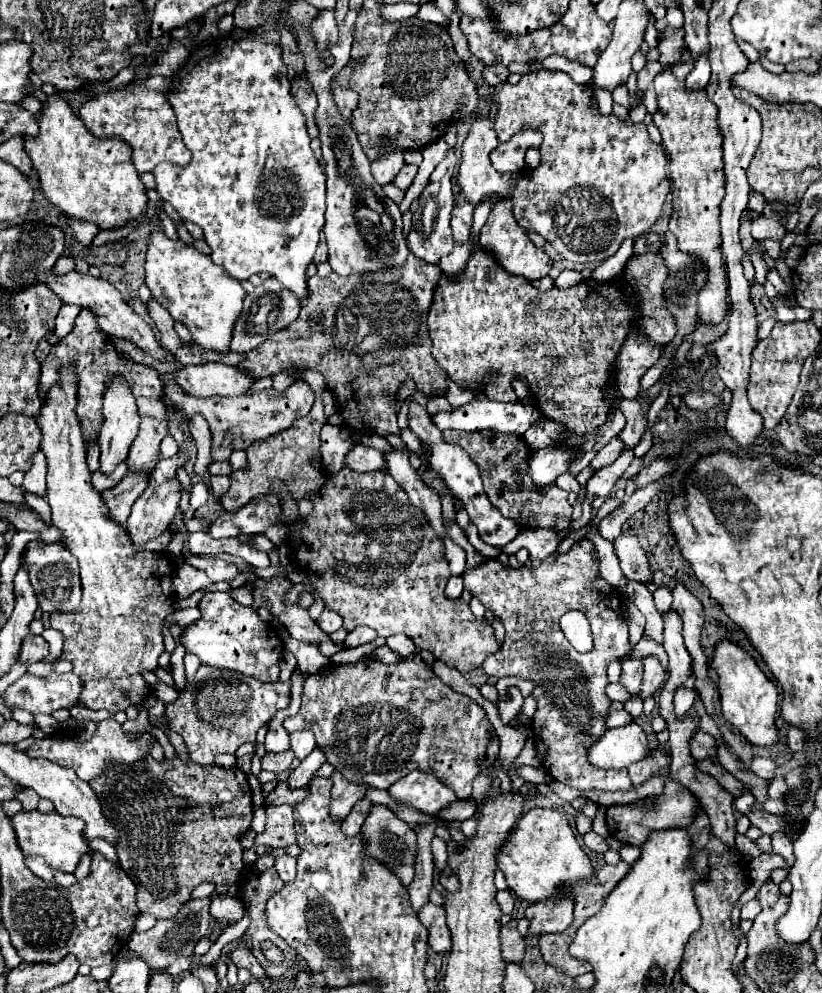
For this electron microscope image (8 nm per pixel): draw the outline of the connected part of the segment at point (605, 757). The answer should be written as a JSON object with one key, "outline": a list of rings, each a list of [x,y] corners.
{"outline":[[[636,723],[608,729],[600,741],[588,749],[588,763],[602,769],[626,769],[648,755],[648,739]]]}

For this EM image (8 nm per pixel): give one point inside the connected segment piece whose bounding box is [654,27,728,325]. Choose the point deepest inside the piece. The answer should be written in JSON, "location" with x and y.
{"location":[688,122]}

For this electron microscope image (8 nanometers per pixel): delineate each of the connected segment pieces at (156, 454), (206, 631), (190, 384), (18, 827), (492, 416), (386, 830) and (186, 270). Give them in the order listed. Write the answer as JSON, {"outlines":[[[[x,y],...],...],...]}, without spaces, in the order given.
{"outlines":[[[[142,417],[138,437],[128,453],[128,469],[154,469],[160,461],[160,443],[168,435],[168,419]]],[[[206,593],[198,607],[204,613],[202,619],[188,625],[184,629],[184,635],[180,637],[188,653],[198,655],[202,665],[212,665],[220,669],[224,667],[244,675],[254,675],[258,681],[264,683],[278,681],[278,663],[284,651],[284,643],[270,623],[262,621],[252,607],[236,603],[230,593]]],[[[204,363],[204,365],[186,365],[176,373],[176,383],[184,393],[194,397],[214,397],[214,395],[244,395],[254,379],[248,377],[238,367],[224,363]]],[[[18,813],[12,817],[14,831],[18,837],[18,845],[26,855],[40,855],[44,857],[54,869],[62,869],[66,873],[74,873],[80,857],[88,853],[88,843],[84,843],[84,821],[78,817],[64,817],[60,813]]],[[[486,397],[470,401],[466,405],[460,405],[452,411],[438,411],[432,415],[434,425],[440,431],[446,429],[456,429],[456,431],[484,431],[484,429],[492,429],[492,431],[500,431],[500,433],[514,433],[514,435],[524,435],[524,431],[540,417],[540,409],[536,409],[536,405],[524,405],[524,403],[498,403],[498,401],[490,401]]],[[[372,807],[362,825],[362,835],[366,837],[366,853],[388,865],[388,869],[396,869],[400,863],[414,865],[416,833],[388,807]]],[[[152,231],[146,251],[146,285],[152,297],[170,311],[174,321],[184,323],[194,343],[220,353],[228,351],[234,323],[240,315],[246,297],[244,287],[234,277],[228,277],[208,255],[180,239],[168,239],[164,231]]]]}

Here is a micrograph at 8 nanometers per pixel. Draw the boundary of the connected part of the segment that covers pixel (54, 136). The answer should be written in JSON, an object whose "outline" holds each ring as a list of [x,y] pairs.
{"outline":[[[50,95],[46,101],[42,101],[42,113],[38,115],[38,125],[40,133],[36,137],[24,137],[24,151],[30,155],[32,167],[38,173],[44,197],[54,207],[58,207],[62,213],[66,213],[72,219],[96,223],[100,229],[122,227],[128,221],[142,217],[146,213],[146,201],[148,201],[146,189],[130,159],[130,147],[124,141],[120,141],[118,137],[98,139],[96,135],[92,135],[86,129],[86,125],[80,121],[80,117],[70,109],[68,101],[58,95]]]}

